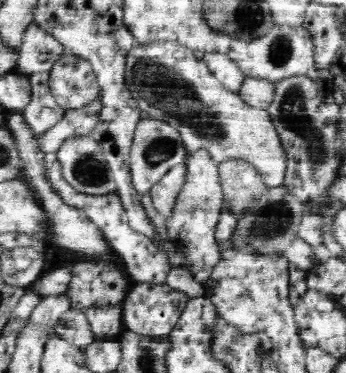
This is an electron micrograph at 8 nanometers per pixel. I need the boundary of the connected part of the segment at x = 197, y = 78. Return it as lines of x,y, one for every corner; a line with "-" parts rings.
158,40
143,44
135,43
126,54
124,85
130,97
137,103
142,117
162,120
171,123
180,130
187,150
208,149
212,158
224,159
246,158
260,170
268,187
283,185
286,158
280,145
274,124
267,110
260,110
244,103
242,98
222,85
203,63
196,58
192,50
184,44
168,40

